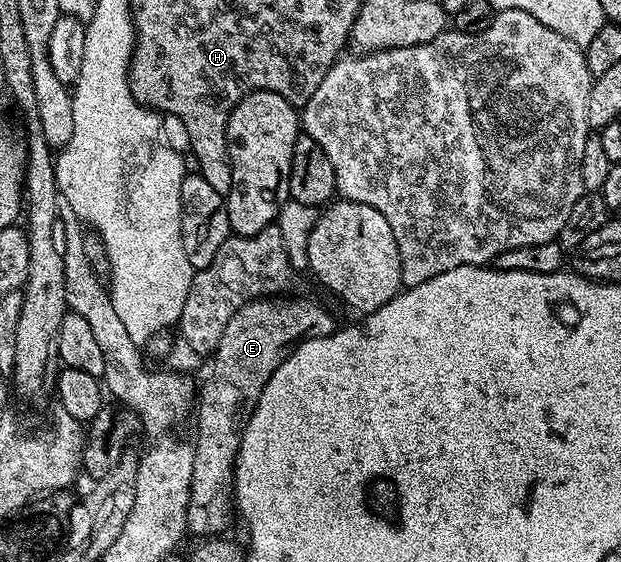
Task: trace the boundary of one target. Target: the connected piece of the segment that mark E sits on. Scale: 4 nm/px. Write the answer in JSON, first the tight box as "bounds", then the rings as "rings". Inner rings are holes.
{"bounds":[185,296,339,536],"rings":[[[262,296],[247,302],[227,320],[227,328],[223,328],[223,336],[219,336],[219,344],[208,359],[209,367],[205,370],[205,379],[199,382],[195,394],[195,418],[197,414],[197,438],[193,442],[193,467],[191,468],[191,484],[189,485],[189,503],[185,525],[188,533],[197,536],[217,536],[229,526],[229,506],[231,510],[231,487],[233,485],[233,467],[237,453],[241,447],[241,431],[249,422],[250,416],[259,404],[259,396],[271,380],[275,368],[287,360],[287,356],[299,343],[307,338],[326,338],[338,329],[339,322],[321,302],[313,298],[285,298],[289,296]]]}

